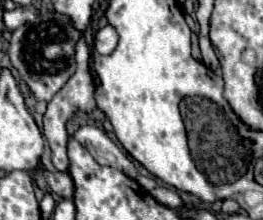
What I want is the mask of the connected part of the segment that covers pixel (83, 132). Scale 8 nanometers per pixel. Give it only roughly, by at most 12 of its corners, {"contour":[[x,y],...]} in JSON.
{"contour":[[81,126],[73,138],[99,164],[137,180],[137,168],[105,130]]}

